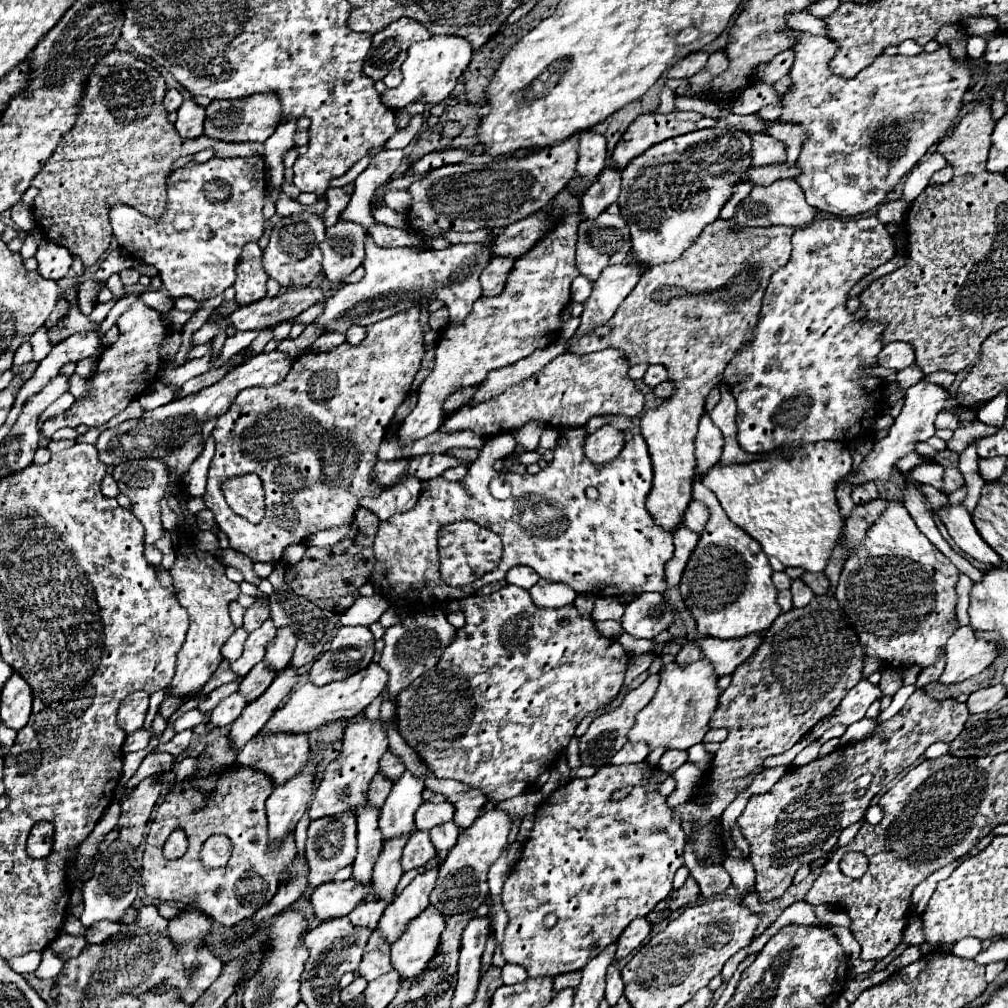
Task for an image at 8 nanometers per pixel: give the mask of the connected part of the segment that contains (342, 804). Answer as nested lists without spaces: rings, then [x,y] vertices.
[[[367,717],[361,721],[349,723],[343,735],[343,749],[335,761],[327,765],[323,771],[323,779],[317,787],[317,793],[309,807],[311,821],[321,817],[335,817],[339,813],[357,813],[363,805],[367,805],[367,791],[371,779],[379,773],[379,761],[387,751],[387,735],[381,729],[381,723],[371,723]]]

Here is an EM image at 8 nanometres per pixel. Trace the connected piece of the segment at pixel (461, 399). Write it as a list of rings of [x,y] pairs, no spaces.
[[[467,387],[467,389],[461,389],[461,391],[452,393],[443,405],[444,412],[449,414],[459,409],[459,407],[463,407],[465,403],[469,403],[471,397],[475,395],[475,391],[477,391],[477,387]]]

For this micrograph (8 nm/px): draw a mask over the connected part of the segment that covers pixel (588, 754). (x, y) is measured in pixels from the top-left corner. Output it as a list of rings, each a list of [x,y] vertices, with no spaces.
[[[659,673],[649,675],[637,689],[633,689],[633,691],[629,691],[625,695],[623,703],[617,709],[613,709],[609,713],[603,713],[603,715],[597,715],[593,719],[593,723],[587,729],[587,733],[579,739],[579,753],[581,753],[583,765],[603,767],[603,765],[609,765],[611,763],[611,757],[627,743],[627,733],[635,725],[635,715],[647,705],[647,701],[653,699],[653,695],[655,695],[655,691],[659,687],[659,681],[661,681],[661,675]]]

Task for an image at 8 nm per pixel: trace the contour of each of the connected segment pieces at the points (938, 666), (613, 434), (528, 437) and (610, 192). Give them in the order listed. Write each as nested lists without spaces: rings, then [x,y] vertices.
[[[939,655],[939,659],[937,659],[931,667],[925,667],[925,669],[921,671],[921,675],[919,675],[919,679],[917,679],[915,685],[921,689],[921,687],[925,687],[927,683],[937,681],[939,675],[943,673],[943,667],[945,667],[945,655]]]
[[[601,427],[585,439],[585,457],[593,465],[605,465],[617,457],[623,447],[623,433],[615,427]]]
[[[525,425],[523,429],[519,429],[519,431],[515,431],[513,435],[515,435],[515,439],[517,439],[517,443],[519,445],[523,445],[527,451],[533,451],[533,449],[537,449],[537,445],[539,445],[539,437],[541,437],[541,433],[543,433],[543,425]]]
[[[613,163],[605,167],[605,171],[599,175],[599,181],[595,181],[581,197],[581,211],[585,219],[595,219],[601,215],[611,203],[617,201],[621,187],[621,175],[613,169]]]

